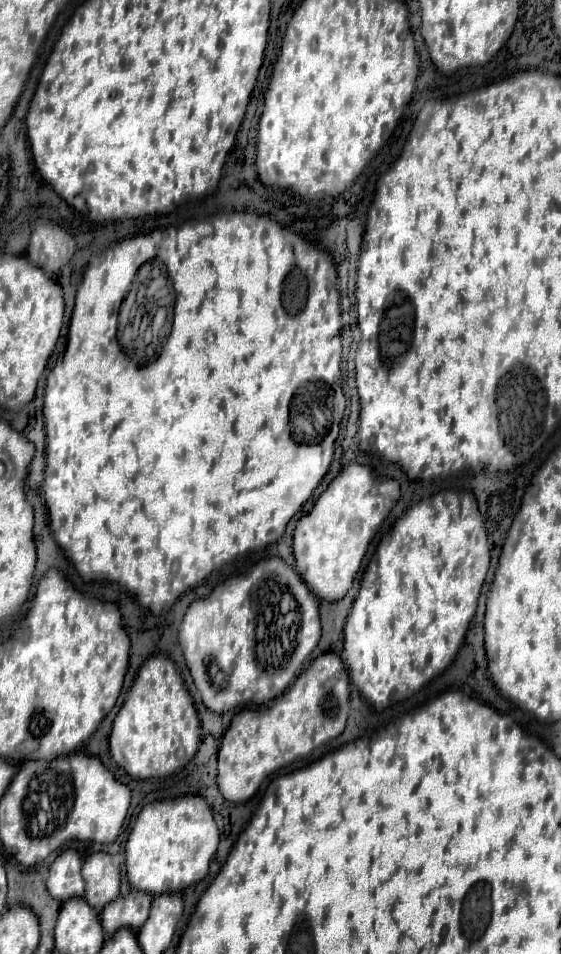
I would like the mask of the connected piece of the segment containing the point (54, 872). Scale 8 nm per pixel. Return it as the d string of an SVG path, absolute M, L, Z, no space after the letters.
M75 848L63 850L49 868L47 890L59 902L65 902L75 896L83 896L85 882L81 876L81 854Z

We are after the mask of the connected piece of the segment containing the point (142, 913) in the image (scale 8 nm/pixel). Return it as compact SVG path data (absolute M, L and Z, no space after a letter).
M131 890L129 894L115 898L115 902L111 902L111 906L105 906L101 912L103 930L107 934L113 934L121 926L139 930L147 920L151 902L153 902L153 896L143 894L139 890Z

